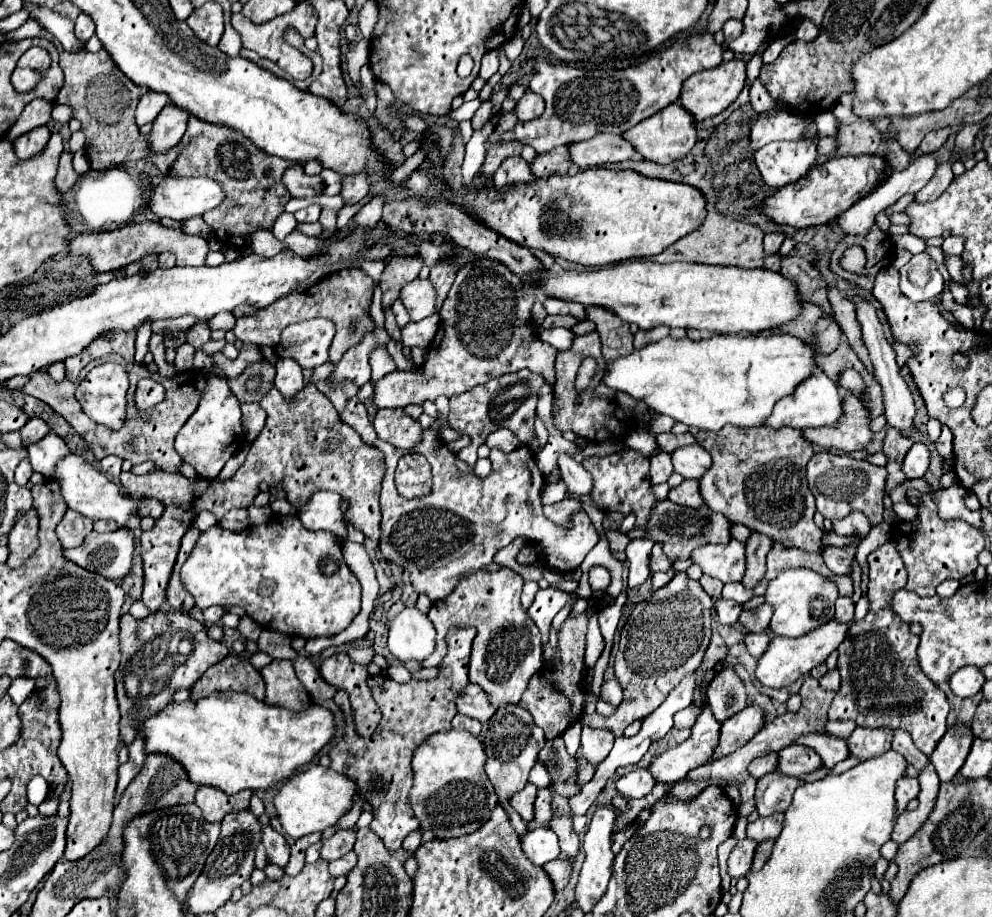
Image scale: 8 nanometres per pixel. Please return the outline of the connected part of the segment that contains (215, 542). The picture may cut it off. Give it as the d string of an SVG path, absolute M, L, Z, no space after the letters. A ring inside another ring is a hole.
M298 517L274 519L268 525L256 525L244 531L226 531L214 525L200 535L180 575L186 589L194 595L196 607L238 605L262 627L292 637L334 637L350 625L360 609L360 583L342 557L340 541L328 531L304 529Z

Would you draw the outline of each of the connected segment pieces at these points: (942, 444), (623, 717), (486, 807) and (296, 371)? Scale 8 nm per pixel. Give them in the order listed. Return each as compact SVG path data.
M942 425L942 435L940 435L940 439L936 441L936 449L938 449L938 453L946 459L948 455L952 455L952 431L946 427L946 425Z
M678 571L666 587L652 593L650 605L654 607L642 607L640 603L622 629L614 673L624 687L624 699L612 717L582 717L592 729L608 729L620 737L632 721L644 719L658 709L658 705L682 681L682 677L692 673L702 661L702 655L710 643L712 621L712 599L702 585L692 581L684 571Z
M456 729L430 735L424 745L414 751L414 787L410 791L410 803L424 831L432 831L438 839L452 839L464 837L488 821L498 801L494 785L484 773L486 759L484 745L472 733Z
M282 357L276 361L276 389L284 397L294 397L302 387L304 387L304 375L300 365L292 361L290 357Z

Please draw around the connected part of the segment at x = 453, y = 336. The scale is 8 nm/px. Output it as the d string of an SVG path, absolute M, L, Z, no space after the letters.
M480 257L476 265L464 265L464 269L458 269L456 281L438 311L440 325L434 341L426 349L426 363L408 373L388 373L376 381L374 405L378 409L392 409L436 401L440 395L450 399L474 385L484 385L494 377L520 369L540 373L552 385L558 351L536 337L532 329L532 303L534 295L526 291L524 283L500 261Z

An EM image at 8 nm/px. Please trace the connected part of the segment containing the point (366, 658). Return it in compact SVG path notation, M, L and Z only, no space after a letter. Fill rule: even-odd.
M372 647L352 649L352 651L350 651L350 657L352 657L352 661L358 663L358 665L368 665L368 663L372 661L372 657L374 657L374 649L372 649Z

